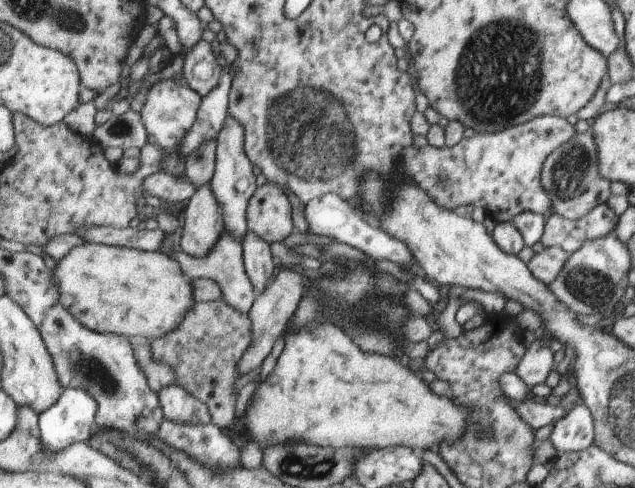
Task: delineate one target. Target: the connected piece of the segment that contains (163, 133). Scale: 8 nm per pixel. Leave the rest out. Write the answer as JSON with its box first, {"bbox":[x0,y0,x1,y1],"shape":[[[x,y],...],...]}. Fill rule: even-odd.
{"bbox":[140,77,200,176],"shape":[[[184,77],[179,79],[161,79],[150,85],[144,104],[140,109],[140,118],[148,132],[149,144],[158,145],[165,153],[163,173],[183,176],[184,160],[178,155],[178,143],[193,123],[200,98],[187,84]]]}

